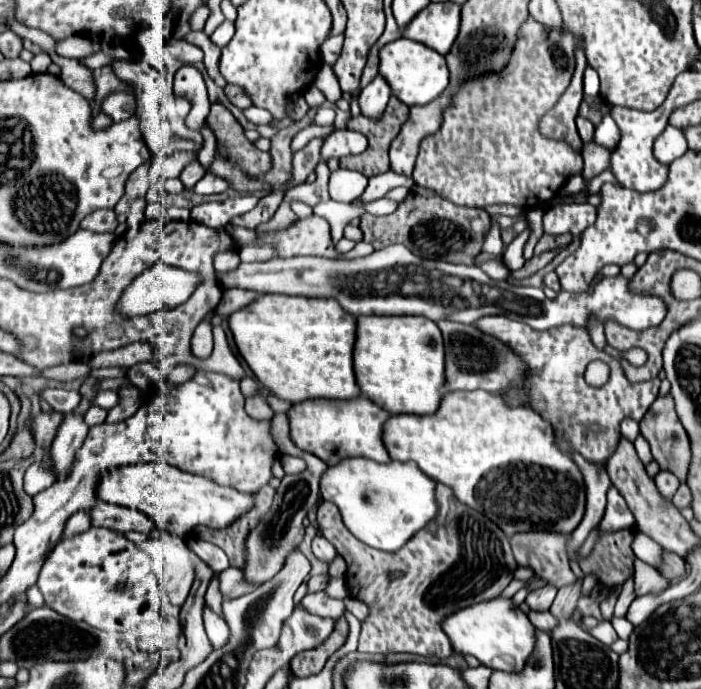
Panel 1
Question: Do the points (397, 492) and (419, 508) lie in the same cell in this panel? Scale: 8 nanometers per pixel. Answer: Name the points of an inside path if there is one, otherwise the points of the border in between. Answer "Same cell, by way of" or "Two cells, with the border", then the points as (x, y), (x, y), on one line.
Same cell, by way of (408, 497)

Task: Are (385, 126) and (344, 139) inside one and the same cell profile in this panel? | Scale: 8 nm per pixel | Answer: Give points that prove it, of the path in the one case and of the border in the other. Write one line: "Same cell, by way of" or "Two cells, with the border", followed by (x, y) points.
Two cells, with the border (339, 159), (350, 155), (362, 154), (368, 148), (368, 138), (364, 134), (361, 134), (361, 132), (354, 131), (353, 129), (348, 129)

